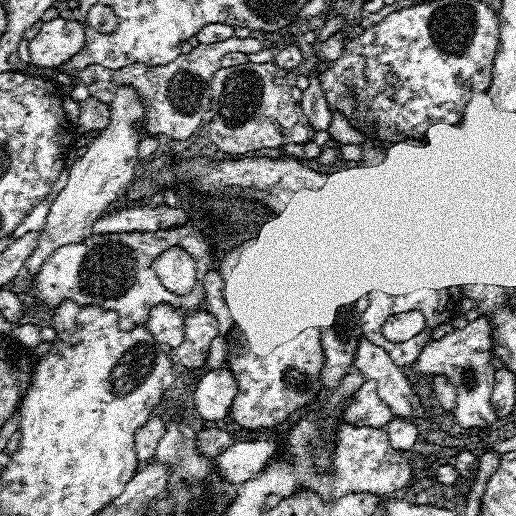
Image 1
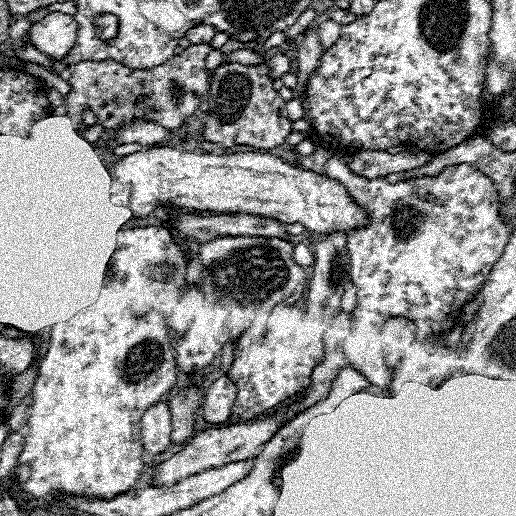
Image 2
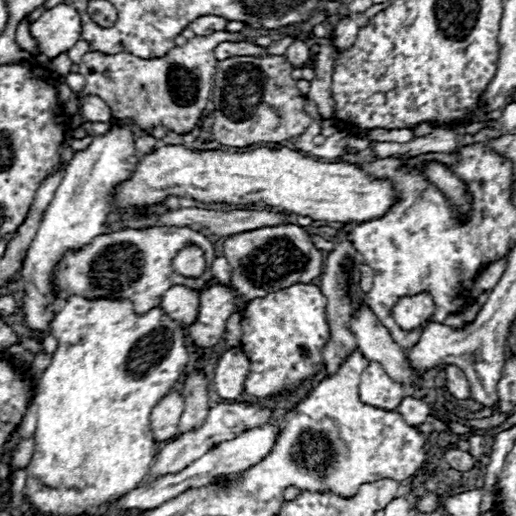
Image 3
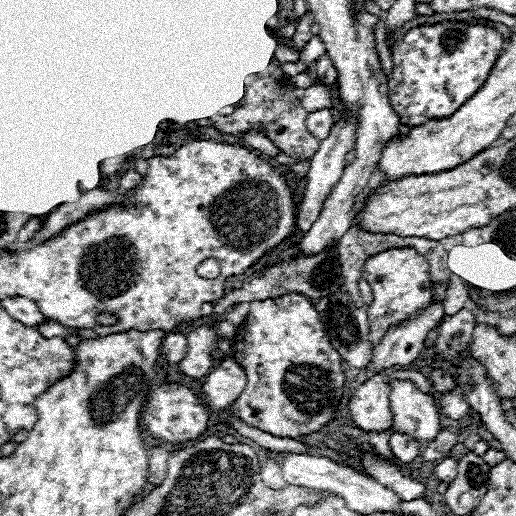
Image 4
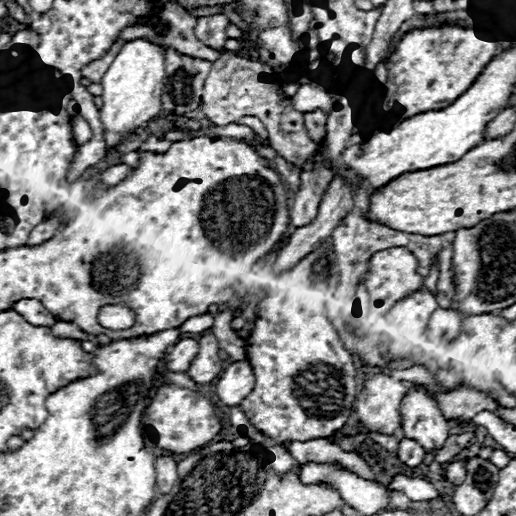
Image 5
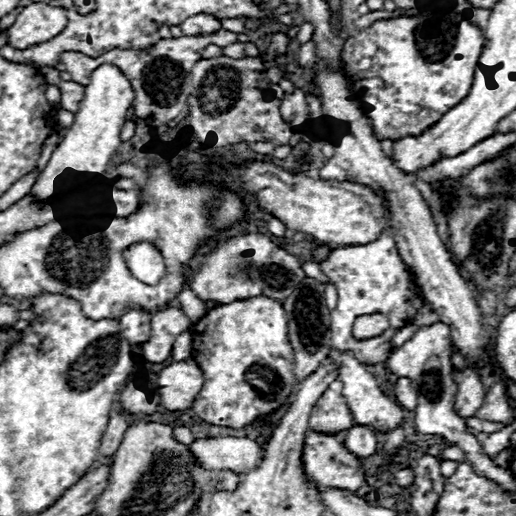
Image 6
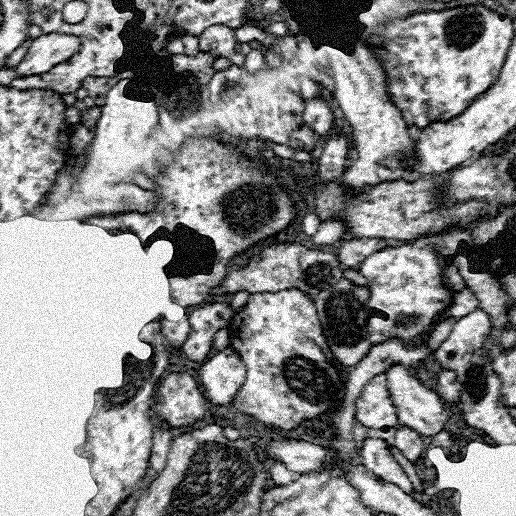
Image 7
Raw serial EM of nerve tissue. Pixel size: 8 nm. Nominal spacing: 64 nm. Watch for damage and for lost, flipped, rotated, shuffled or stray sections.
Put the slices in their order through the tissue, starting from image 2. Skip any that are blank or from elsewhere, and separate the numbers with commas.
2, 3, 1, 6, 7, 4, 5

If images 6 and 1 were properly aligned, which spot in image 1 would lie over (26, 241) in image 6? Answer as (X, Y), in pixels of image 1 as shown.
(55, 258)

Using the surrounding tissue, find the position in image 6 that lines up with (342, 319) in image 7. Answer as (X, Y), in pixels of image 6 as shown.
(309, 322)

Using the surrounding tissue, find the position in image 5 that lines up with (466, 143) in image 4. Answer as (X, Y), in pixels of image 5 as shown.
(459, 140)

